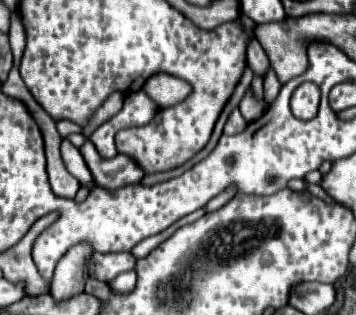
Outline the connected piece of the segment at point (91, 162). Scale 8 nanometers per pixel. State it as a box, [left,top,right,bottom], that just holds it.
[80,139,144,189]

